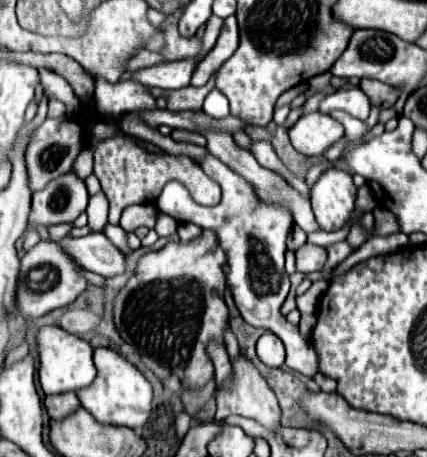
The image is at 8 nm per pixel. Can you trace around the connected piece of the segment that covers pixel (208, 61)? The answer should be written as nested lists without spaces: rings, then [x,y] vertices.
[[[228,17],[224,21],[224,27],[220,31],[220,37],[214,45],[214,49],[202,59],[202,63],[196,65],[194,73],[192,73],[192,79],[190,79],[190,85],[192,87],[202,87],[206,85],[206,81],[210,79],[210,75],[220,69],[220,65],[238,49],[238,23],[236,23],[236,17]]]

